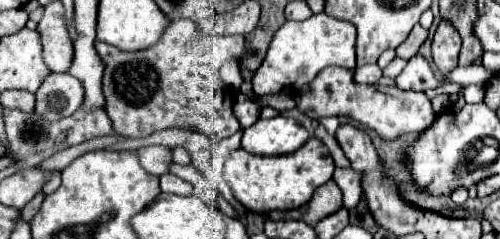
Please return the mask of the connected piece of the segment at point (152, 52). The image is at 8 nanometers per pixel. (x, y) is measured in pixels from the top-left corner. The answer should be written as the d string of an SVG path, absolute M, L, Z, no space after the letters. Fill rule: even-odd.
M177 19L171 21L165 37L153 49L125 53L101 41L95 43L95 49L105 63L105 111L115 133L147 137L169 127L195 127L201 133L223 139L241 129L233 115L235 97L221 81L219 67L229 59L239 63L249 53L243 35L207 37L191 19Z

